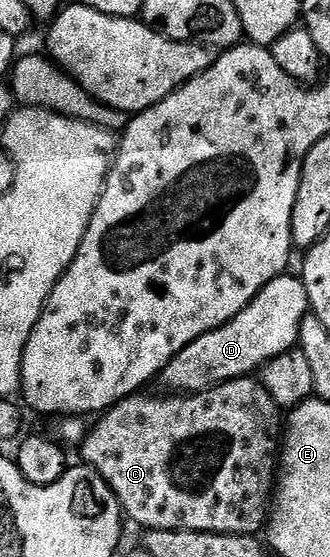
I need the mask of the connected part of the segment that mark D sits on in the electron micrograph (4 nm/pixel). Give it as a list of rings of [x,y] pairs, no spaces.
[[[293,273],[282,274],[276,280],[272,280],[263,288],[228,324],[192,340],[192,344],[184,347],[179,354],[175,354],[173,360],[167,364],[160,375],[160,382],[167,386],[167,391],[173,392],[178,396],[187,394],[203,394],[206,390],[211,390],[214,386],[219,386],[221,382],[231,382],[237,378],[244,378],[261,371],[262,365],[284,352],[295,349],[298,345],[300,328],[302,321],[311,313],[308,292],[304,288],[301,277],[292,276]]]

